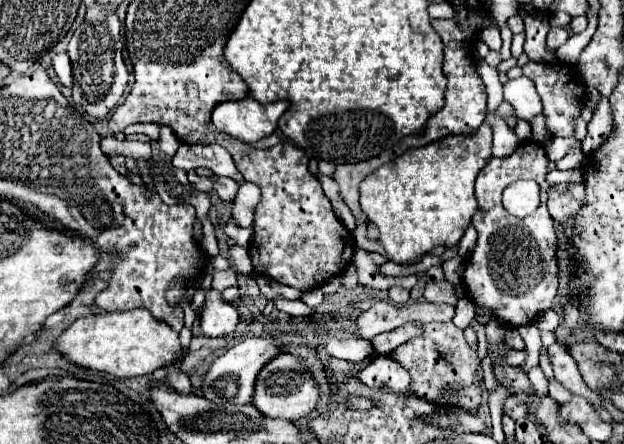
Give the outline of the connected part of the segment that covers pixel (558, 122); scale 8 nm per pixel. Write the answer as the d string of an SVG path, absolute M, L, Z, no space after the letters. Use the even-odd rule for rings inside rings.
M528 61L524 67L522 67L522 73L534 81L536 85L536 91L542 99L542 105L544 105L544 115L546 115L546 125L548 125L548 131L552 135L560 135L560 137L572 137L572 131L574 131L574 117L580 115L582 111L582 101L584 101L584 81L578 73L576 67L572 65L564 65L564 69L554 69L550 67L548 63L536 63L536 61Z

